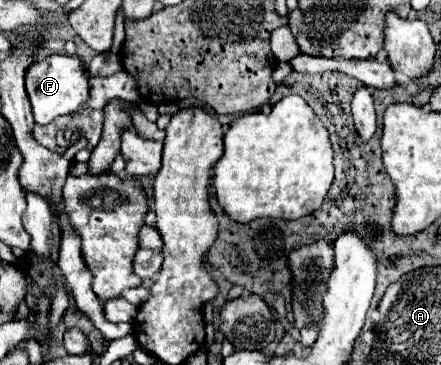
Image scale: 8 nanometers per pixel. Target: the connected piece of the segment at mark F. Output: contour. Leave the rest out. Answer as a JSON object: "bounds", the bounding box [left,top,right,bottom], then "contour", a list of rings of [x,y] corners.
{"bounds":[27,55,89,125],"contour":[[[51,55],[43,61],[39,59],[27,71],[27,95],[31,101],[35,123],[49,125],[59,115],[75,113],[77,107],[89,99],[87,71],[79,59],[69,55]]]}

